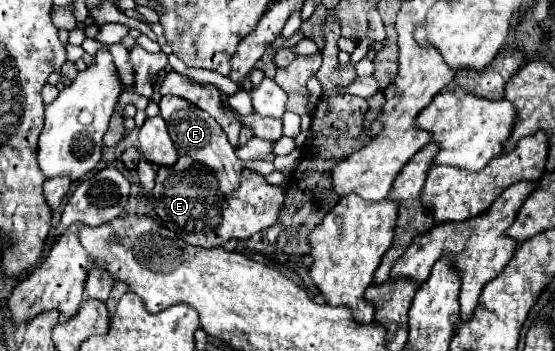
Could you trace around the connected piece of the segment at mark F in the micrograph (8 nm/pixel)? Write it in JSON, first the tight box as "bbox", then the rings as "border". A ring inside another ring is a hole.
{"bbox":[159,95,275,195],"border":[[[165,95],[159,101],[159,109],[161,109],[161,117],[167,123],[167,129],[169,129],[169,135],[173,139],[173,143],[175,143],[177,153],[191,157],[193,163],[209,169],[217,177],[221,193],[231,195],[231,191],[235,191],[239,187],[239,177],[241,177],[243,169],[254,170],[263,176],[275,171],[273,162],[258,160],[245,163],[245,161],[241,161],[235,155],[235,149],[227,141],[227,135],[219,127],[219,123],[211,115],[203,113],[197,105],[191,105],[189,101],[183,101],[181,97],[175,97],[175,95]]]}

